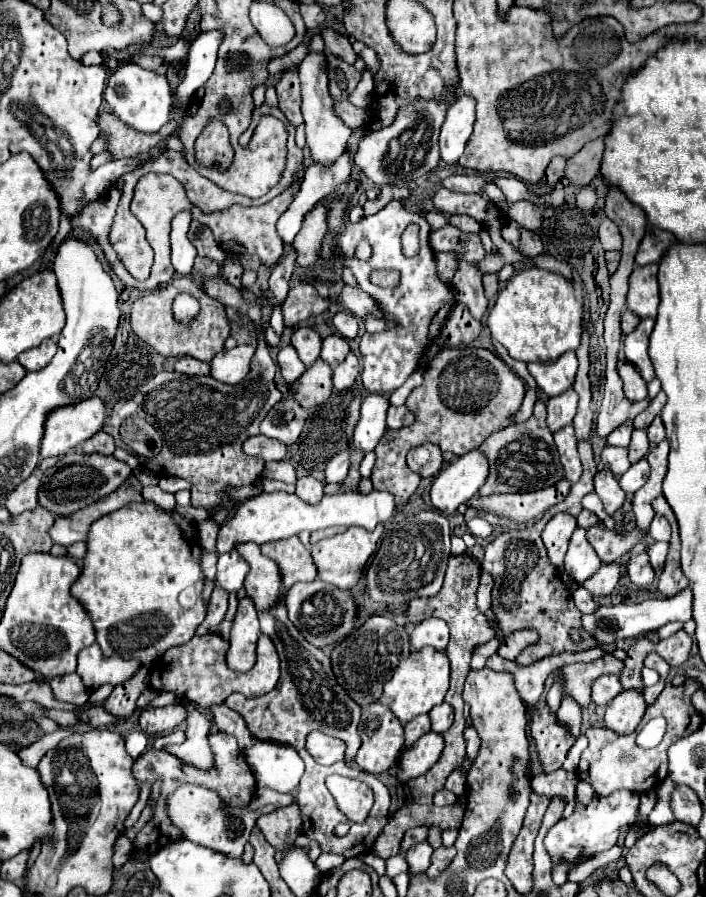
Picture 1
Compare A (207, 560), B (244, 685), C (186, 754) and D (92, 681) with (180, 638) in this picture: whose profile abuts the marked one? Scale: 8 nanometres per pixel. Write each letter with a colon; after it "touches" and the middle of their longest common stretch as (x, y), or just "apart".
A: touches (200, 564)
B: touches (171, 647)
C: apart
D: touches (117, 655)

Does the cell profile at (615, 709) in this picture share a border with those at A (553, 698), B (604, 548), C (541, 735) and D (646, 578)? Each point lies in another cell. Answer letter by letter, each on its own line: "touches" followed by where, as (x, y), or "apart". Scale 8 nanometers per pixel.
A: apart
B: apart
C: apart
D: apart

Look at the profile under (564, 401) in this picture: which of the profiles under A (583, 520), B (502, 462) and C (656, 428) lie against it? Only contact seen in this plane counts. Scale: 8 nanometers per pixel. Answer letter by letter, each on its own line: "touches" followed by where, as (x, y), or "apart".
A: apart
B: touches (545, 420)
C: apart

